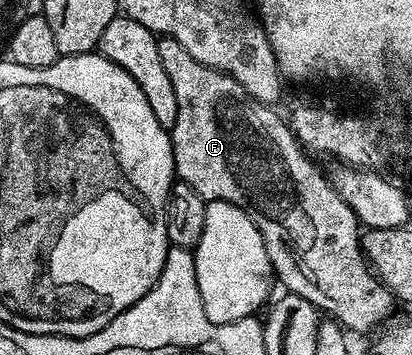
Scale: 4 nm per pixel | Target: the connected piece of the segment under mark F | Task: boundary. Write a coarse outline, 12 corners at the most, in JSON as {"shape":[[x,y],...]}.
{"shape":[[180,41],[174,174],[239,206],[277,282],[347,332],[393,293],[273,106]]}

